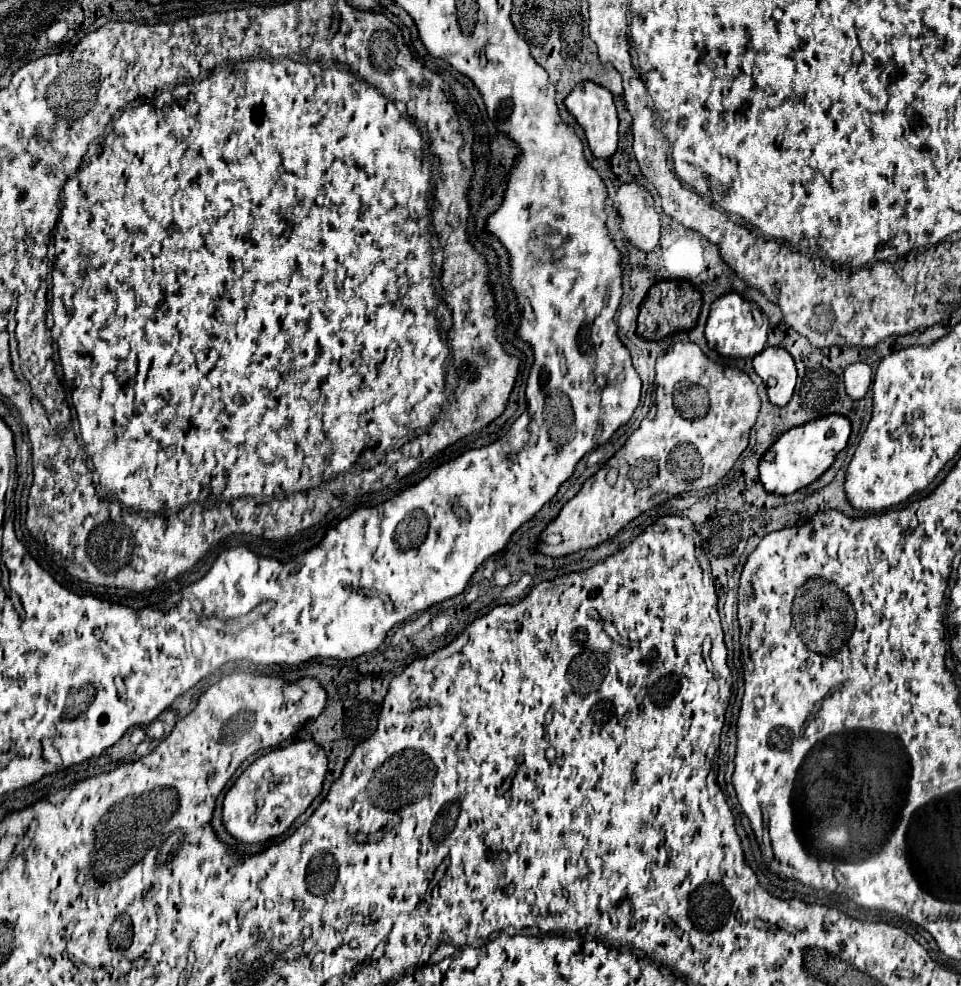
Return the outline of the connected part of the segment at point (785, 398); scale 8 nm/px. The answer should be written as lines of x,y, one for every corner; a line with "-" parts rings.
763,348
763,352
753,358
753,368
763,382
769,378
775,380
775,386
767,388
769,400
775,406
785,406
791,400
797,382
797,370
791,354
783,348

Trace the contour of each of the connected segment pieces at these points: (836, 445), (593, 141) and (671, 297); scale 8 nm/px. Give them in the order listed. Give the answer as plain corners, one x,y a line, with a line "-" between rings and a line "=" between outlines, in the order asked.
829,414
791,428
767,450
759,462
759,474
765,490
773,494
793,494
795,490
809,486
835,462
837,454
847,446
849,434
851,424
839,414
=
587,80
587,82
579,82
569,92
569,96
563,100
563,104
565,104
567,112
583,128
585,138
589,142
589,148
591,148
593,156
597,156
597,158
611,158
615,154
615,150
617,150
617,126
619,126
617,110
615,110
611,92
607,88
603,88
603,86
=
661,280
645,296
637,320
637,336
645,340
663,340
669,334
691,330
701,312
701,292
687,280

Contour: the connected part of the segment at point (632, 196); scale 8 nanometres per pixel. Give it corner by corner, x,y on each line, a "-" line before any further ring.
635,182
623,184
615,194
615,204
621,218
621,232
639,250
651,252
659,242
661,230
661,220
655,212
651,194

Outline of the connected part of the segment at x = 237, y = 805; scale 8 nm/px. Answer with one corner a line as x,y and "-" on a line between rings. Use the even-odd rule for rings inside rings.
295,742
257,758
241,772
223,800
223,826
241,844
265,842
283,834
319,796
327,772
327,756
313,742

